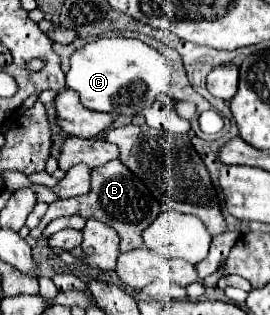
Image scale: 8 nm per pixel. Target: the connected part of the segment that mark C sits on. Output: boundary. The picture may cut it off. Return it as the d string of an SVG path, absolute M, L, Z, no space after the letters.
M99 37L71 55L67 87L79 93L79 101L91 111L133 117L155 99L169 93L171 65L153 47L129 37Z

